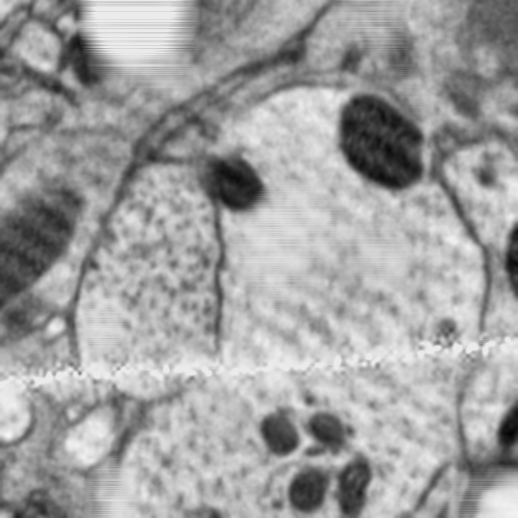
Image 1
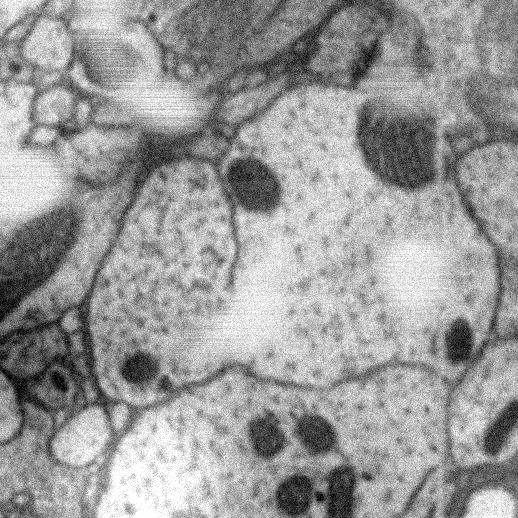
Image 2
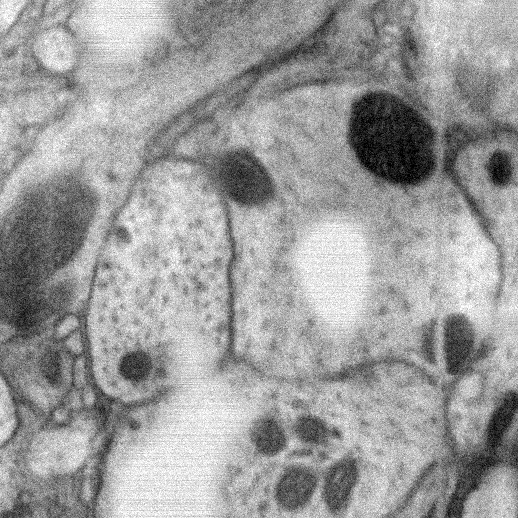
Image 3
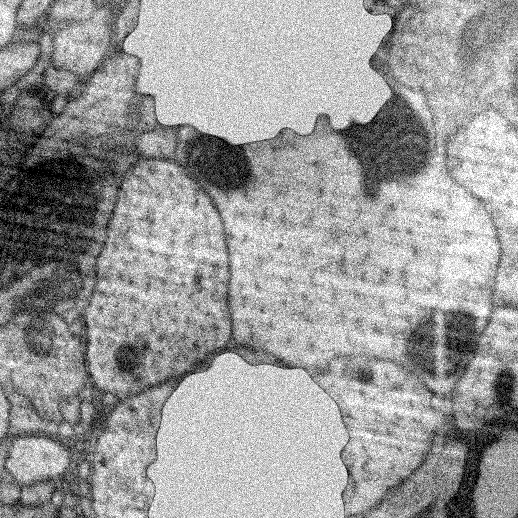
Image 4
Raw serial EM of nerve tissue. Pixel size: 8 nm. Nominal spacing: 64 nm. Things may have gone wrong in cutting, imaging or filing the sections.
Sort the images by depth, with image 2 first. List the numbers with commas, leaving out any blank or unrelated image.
2, 1, 3, 4

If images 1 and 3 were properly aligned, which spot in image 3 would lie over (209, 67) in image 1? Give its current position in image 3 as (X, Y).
(222, 66)

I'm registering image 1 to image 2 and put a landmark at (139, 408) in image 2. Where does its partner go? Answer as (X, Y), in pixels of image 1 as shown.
(152, 405)

